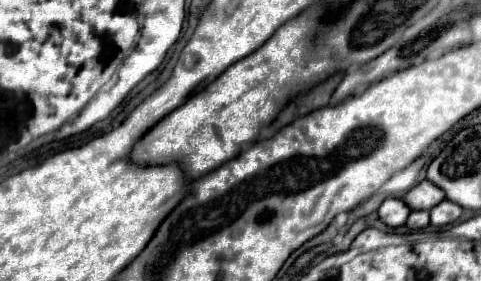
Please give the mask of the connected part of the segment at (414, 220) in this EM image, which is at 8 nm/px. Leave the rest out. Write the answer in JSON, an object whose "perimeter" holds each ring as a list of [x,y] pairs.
{"perimeter":[[[412,211],[406,225],[410,229],[424,229],[430,225],[430,213],[428,211]]]}

